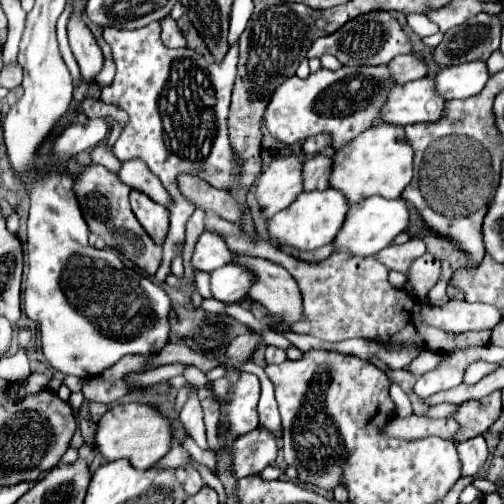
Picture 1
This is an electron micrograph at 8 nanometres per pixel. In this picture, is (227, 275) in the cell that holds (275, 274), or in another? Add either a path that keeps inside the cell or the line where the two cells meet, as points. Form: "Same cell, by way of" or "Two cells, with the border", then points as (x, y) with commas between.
Two cells, with the border (231, 263), (241, 269), (247, 269), (251, 273), (251, 286), (246, 292), (247, 297)

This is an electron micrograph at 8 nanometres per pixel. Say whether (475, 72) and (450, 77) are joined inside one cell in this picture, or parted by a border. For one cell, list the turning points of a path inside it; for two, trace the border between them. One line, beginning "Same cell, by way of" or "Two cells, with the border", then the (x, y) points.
Same cell, by way of (462, 82)

